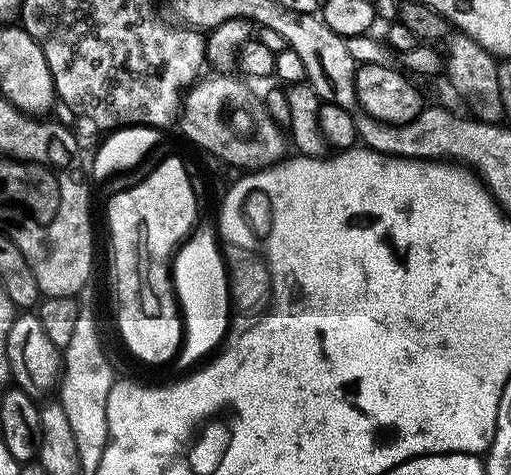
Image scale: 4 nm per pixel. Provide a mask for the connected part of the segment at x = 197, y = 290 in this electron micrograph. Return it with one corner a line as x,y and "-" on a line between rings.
204,222
198,223
178,247
171,265
171,275
183,317
183,339
175,364
185,368
181,370
189,370
204,361
226,339
229,331
231,293
218,233
214,229
212,232

